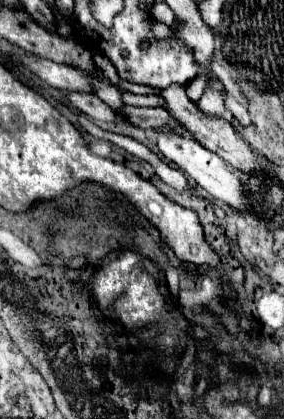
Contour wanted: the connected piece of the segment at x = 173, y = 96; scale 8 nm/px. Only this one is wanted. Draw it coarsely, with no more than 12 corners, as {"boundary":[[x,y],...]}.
{"boundary":[[182,85],[160,89],[174,113],[202,147],[242,173],[262,161],[224,119],[202,115]]}

